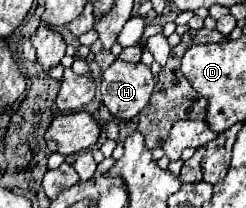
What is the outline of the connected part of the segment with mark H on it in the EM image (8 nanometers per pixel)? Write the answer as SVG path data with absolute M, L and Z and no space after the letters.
M120 59L102 73L100 81L102 101L120 121L136 117L146 107L152 89L154 79L150 67L144 63L126 63Z

